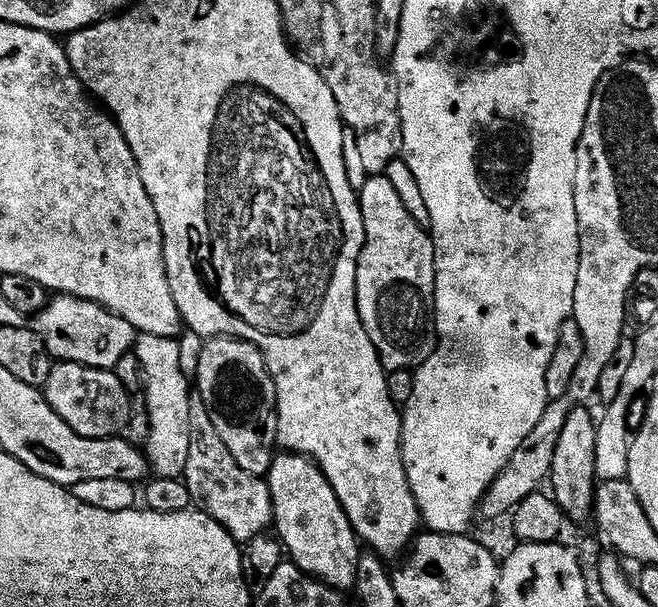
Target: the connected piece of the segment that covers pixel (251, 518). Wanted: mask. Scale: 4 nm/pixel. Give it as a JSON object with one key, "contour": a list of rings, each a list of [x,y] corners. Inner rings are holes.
{"contour":[[[194,402],[190,406],[188,433],[190,454],[186,454],[186,470],[182,479],[199,511],[217,520],[237,542],[247,542],[267,533],[274,524],[267,479],[246,474],[246,470],[234,462],[222,438],[218,438],[218,430],[214,430],[214,422],[210,422],[210,414],[204,404]]]}

